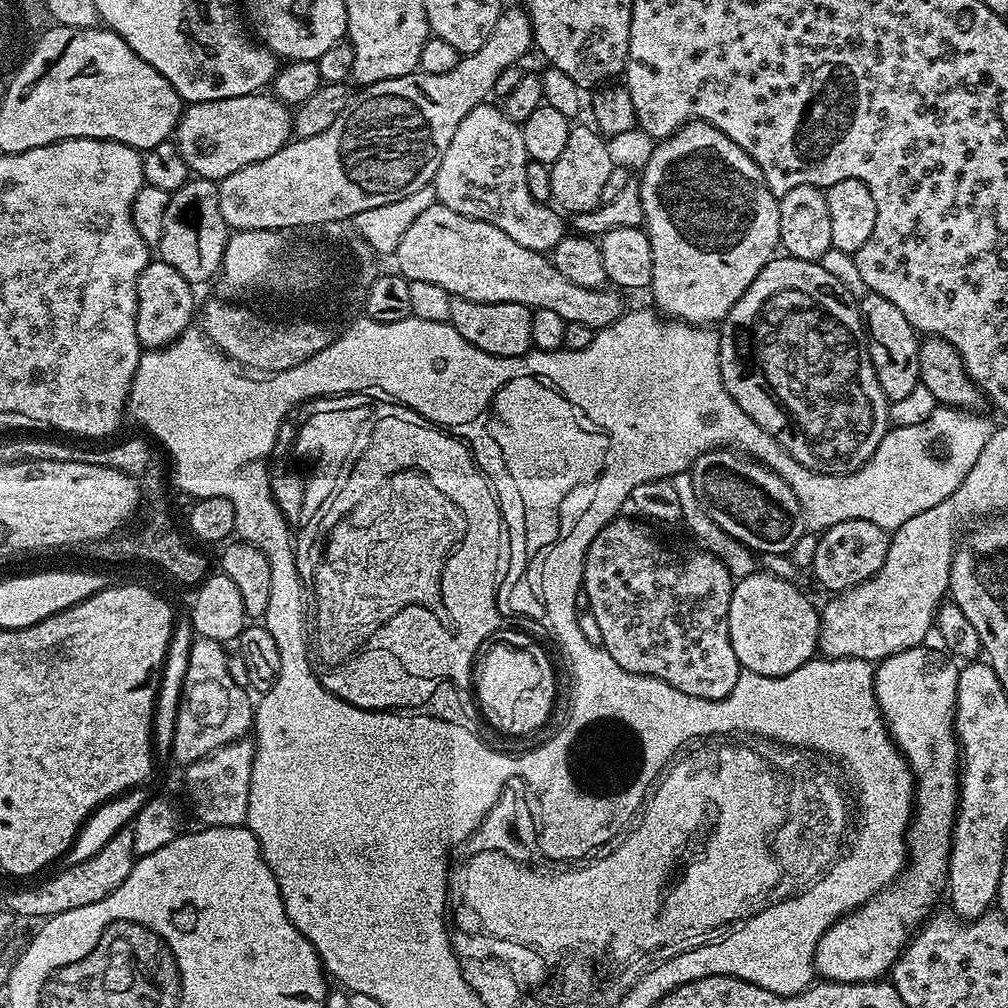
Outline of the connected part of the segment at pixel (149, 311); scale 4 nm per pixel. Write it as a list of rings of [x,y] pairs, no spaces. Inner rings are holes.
[[[156,258],[145,266],[138,278],[138,314],[136,315],[136,333],[141,349],[165,348],[167,344],[173,344],[186,329],[193,327],[192,315],[195,312],[197,315],[198,304],[196,308],[196,296],[192,292],[195,292],[194,286],[190,282],[186,282],[186,278],[182,278],[182,274],[178,274],[178,270],[174,270],[174,266],[170,266],[165,260]]]

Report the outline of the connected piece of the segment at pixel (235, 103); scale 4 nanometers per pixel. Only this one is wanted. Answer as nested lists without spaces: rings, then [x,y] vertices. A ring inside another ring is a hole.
[[[253,94],[188,104],[174,133],[176,151],[188,163],[189,173],[195,174],[201,180],[219,182],[234,174],[234,170],[242,170],[242,166],[250,166],[254,162],[262,162],[262,158],[270,158],[270,154],[278,154],[278,150],[293,139],[292,114],[293,109],[289,105],[283,104],[271,94]]]

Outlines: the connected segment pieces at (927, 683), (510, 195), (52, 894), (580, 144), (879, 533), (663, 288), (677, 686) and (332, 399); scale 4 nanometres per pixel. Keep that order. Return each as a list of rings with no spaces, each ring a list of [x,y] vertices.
[[[928,647],[902,650],[879,661],[874,668],[880,717],[884,719],[892,743],[908,761],[914,781],[914,807],[906,833],[906,867],[893,884],[874,894],[874,898],[866,901],[861,908],[840,917],[822,934],[816,951],[816,971],[825,980],[836,980],[840,984],[865,984],[887,977],[900,957],[900,951],[937,907],[936,899],[946,888],[948,861],[952,855],[952,828],[956,824],[958,769],[962,764],[956,729],[956,691],[960,673],[957,665],[952,665],[953,661],[943,651],[935,652]]]
[[[492,102],[474,106],[474,110],[470,110],[470,114],[462,118],[462,122],[458,122],[458,130],[454,130],[454,138],[450,138],[446,154],[442,154],[442,162],[434,181],[437,201],[442,206],[455,210],[457,214],[466,214],[466,218],[478,218],[482,222],[490,222],[490,226],[498,226],[502,234],[514,238],[514,242],[518,242],[518,246],[526,246],[526,250],[551,253],[566,234],[566,220],[555,207],[535,201],[530,194],[526,184],[528,162],[521,125],[515,124],[503,107],[496,105],[495,108]]]
[[[127,826],[118,830],[110,838],[110,842],[107,842],[106,846],[102,846],[102,850],[98,850],[84,862],[61,867],[61,872],[54,873],[49,880],[44,880],[41,884],[34,885],[33,888],[20,888],[17,892],[10,893],[8,897],[3,897],[2,902],[16,918],[20,918],[20,916],[47,918],[66,914],[66,910],[78,910],[78,906],[90,906],[92,903],[102,902],[102,898],[114,894],[114,890],[118,890],[118,886],[122,886],[122,882],[126,882],[137,859],[134,850],[134,834],[131,827]]]
[[[591,123],[572,124],[570,138],[566,138],[566,150],[550,165],[550,190],[557,209],[565,213],[590,212],[600,208],[602,190],[606,178],[610,178],[613,162],[608,149],[608,140]]]
[[[851,520],[838,522],[838,526],[825,528],[815,537],[816,549],[812,552],[812,572],[816,580],[828,591],[828,594],[845,592],[862,582],[866,582],[886,562],[889,533],[874,526],[869,520]]]
[[[691,120],[689,124],[683,124],[672,136],[659,141],[653,147],[652,156],[646,161],[639,175],[641,176],[640,180],[638,179],[638,187],[644,211],[642,224],[650,238],[650,250],[654,250],[654,278],[650,285],[650,293],[652,292],[653,298],[656,299],[657,306],[655,305],[655,307],[665,317],[683,320],[685,324],[715,325],[724,320],[726,314],[730,314],[734,302],[738,302],[738,298],[742,298],[742,294],[746,292],[750,282],[754,282],[754,278],[758,278],[760,271],[777,255],[778,249],[781,247],[779,199],[772,193],[770,186],[766,186],[766,178],[762,178],[762,170],[758,166],[758,162],[754,162],[754,158],[750,158],[750,154],[746,154],[746,150],[742,150],[742,146],[738,146],[738,142],[726,138],[726,134],[722,134],[722,130],[718,130],[712,124],[707,124],[704,120]]]
[[[617,518],[610,521],[602,530],[598,530],[598,538],[590,542],[584,559],[584,586],[587,596],[590,597],[589,613],[597,620],[600,631],[600,644],[622,666],[622,670],[630,670],[630,674],[642,674],[650,678],[658,678],[674,690],[682,690],[682,694],[694,694],[694,698],[706,698],[707,700],[721,700],[734,690],[735,683],[741,674],[740,663],[734,654],[734,646],[730,642],[730,598],[732,597],[733,576],[727,566],[714,554],[701,546],[694,548],[675,548],[672,544],[663,544],[650,529],[647,523],[639,519],[624,520]]]
[[[360,394],[322,396],[307,405],[309,416],[292,444],[292,465],[282,469],[277,476],[275,473],[270,480],[272,496],[289,525],[304,524],[308,519],[311,521],[332,499],[336,477],[348,463],[354,438],[358,438],[358,430],[370,419],[364,399]]]

